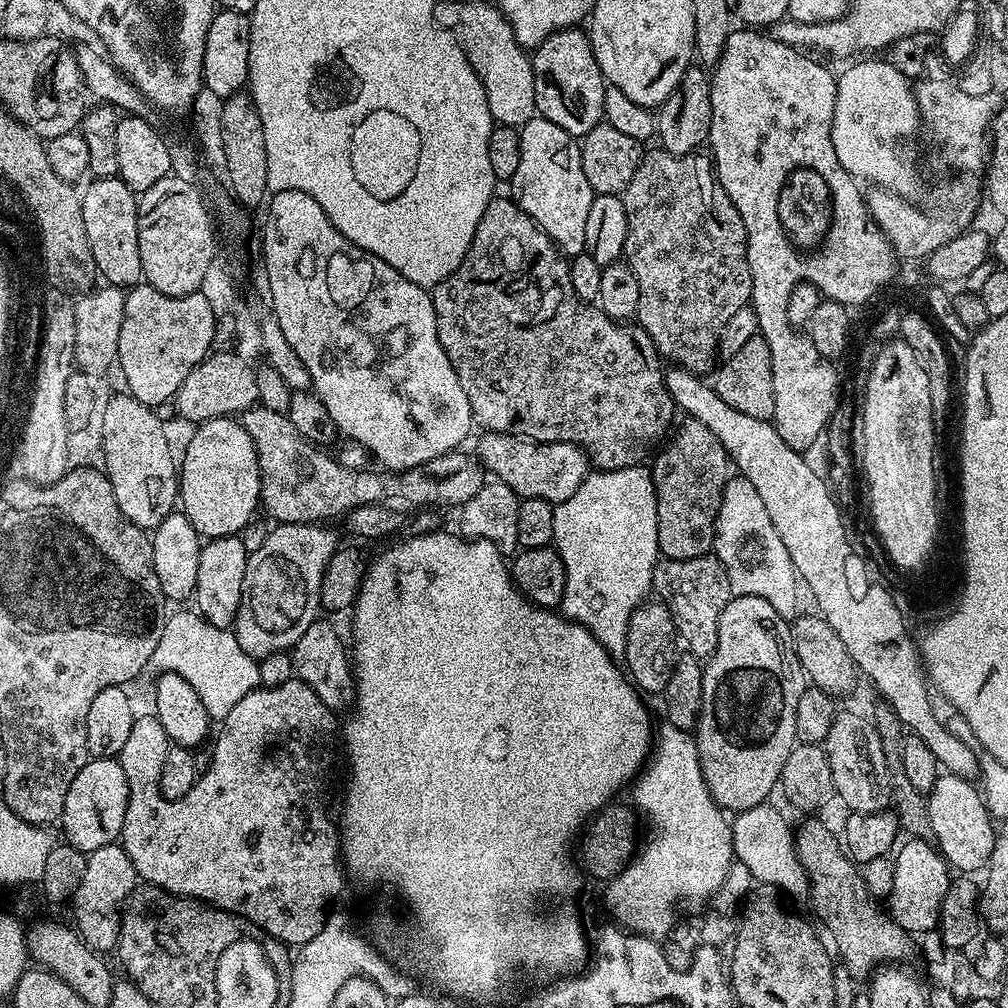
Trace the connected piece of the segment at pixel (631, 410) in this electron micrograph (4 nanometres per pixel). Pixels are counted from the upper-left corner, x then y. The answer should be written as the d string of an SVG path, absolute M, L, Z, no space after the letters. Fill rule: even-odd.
M493 195L486 210L482 210L482 222L478 222L478 230L474 230L470 250L462 258L454 274L450 274L430 292L436 315L438 342L442 342L442 350L446 350L446 358L450 358L450 366L458 376L466 402L470 402L473 421L485 432L522 436L526 440L535 440L537 444L574 444L577 448L583 448L591 467L601 472L637 467L643 461L640 459L669 435L674 424L674 405L666 390L666 368L660 353L643 328L632 322L612 320L600 307L579 300L574 294L574 286L570 286L569 261L562 255L556 243L536 225L530 214L526 214L516 205L515 199L500 195Z

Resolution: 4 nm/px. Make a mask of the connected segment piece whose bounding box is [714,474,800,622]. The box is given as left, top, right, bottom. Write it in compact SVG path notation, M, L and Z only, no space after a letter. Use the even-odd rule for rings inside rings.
M739 474L728 480L721 494L720 509L716 512L714 555L728 571L733 596L766 598L766 602L770 602L770 606L778 610L780 617L789 622L795 621L798 615L796 599L799 598L800 592L796 589L798 577L794 562L790 558L790 550L786 550L782 538L778 538L778 530L774 530L774 522L770 522L770 514L766 514L766 505L758 495L758 490L754 490L747 478Z

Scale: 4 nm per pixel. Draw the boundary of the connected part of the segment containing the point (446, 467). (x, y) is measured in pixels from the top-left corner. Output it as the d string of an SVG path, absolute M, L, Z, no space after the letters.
M257 406L247 408L238 416L240 424L250 434L254 442L254 450L258 454L258 466L260 467L260 504L273 516L273 521L281 524L315 524L317 522L328 522L331 516L343 517L353 508L361 508L367 504L388 504L399 502L404 504L424 504L420 506L432 506L428 504L453 504L459 506L466 503L470 498L482 490L486 482L486 473L480 467L479 460L468 456L464 450L447 452L430 462L422 462L422 466L408 468L405 472L390 472L387 470L360 471L358 469L347 469L339 464L335 455L328 456L323 447L309 444L294 430L294 426L288 421L283 411L275 408Z

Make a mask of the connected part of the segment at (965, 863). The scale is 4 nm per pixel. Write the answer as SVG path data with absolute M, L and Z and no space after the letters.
M941 774L936 777L936 784L927 797L930 826L934 826L934 844L940 855L957 873L976 874L979 868L981 871L992 856L996 841L994 817L984 804L981 789L971 780Z

